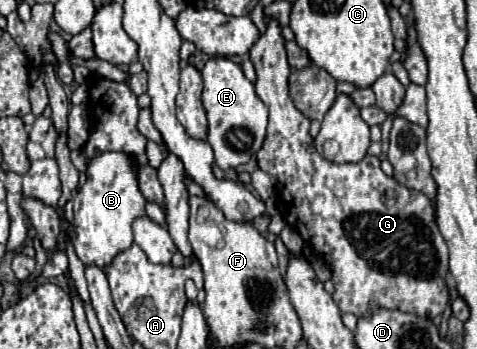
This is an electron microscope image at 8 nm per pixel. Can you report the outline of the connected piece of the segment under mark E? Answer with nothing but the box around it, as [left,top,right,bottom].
[201,58,267,170]

